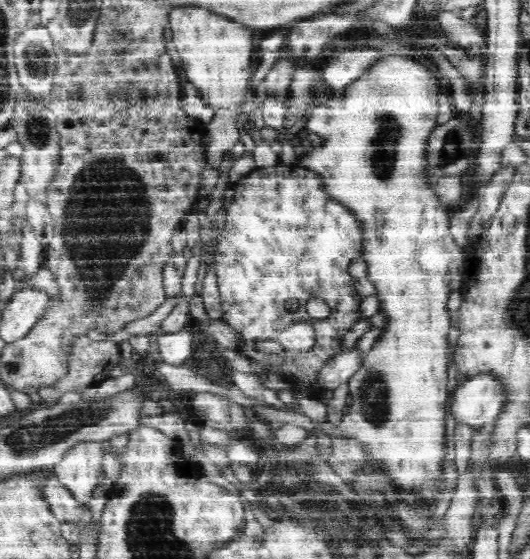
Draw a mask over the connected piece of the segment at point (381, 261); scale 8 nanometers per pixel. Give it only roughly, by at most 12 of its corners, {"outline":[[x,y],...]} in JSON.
{"outline":[[386,55],[304,132],[364,221],[387,331],[348,380],[353,439],[413,503],[446,487],[447,300],[427,187],[434,77]]}

